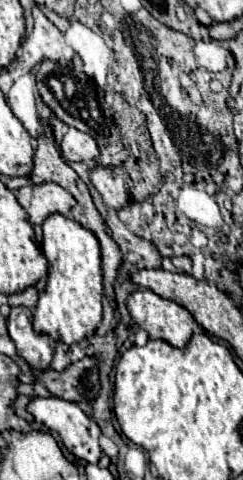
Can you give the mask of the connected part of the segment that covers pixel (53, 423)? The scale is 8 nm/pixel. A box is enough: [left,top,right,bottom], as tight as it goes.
[27,396,101,464]

